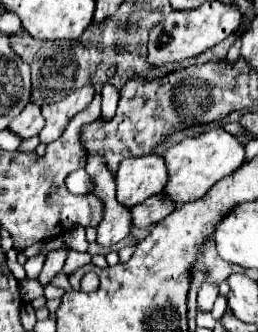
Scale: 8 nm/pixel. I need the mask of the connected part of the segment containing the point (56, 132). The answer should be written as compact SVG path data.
M86 84L86 86L82 86L82 90L76 90L74 94L66 96L64 100L44 106L42 108L42 114L46 118L46 126L40 132L40 142L48 144L48 142L60 138L62 136L62 130L68 126L70 118L74 114L78 114L80 110L84 110L92 102L94 92L96 92L94 86L92 84Z

